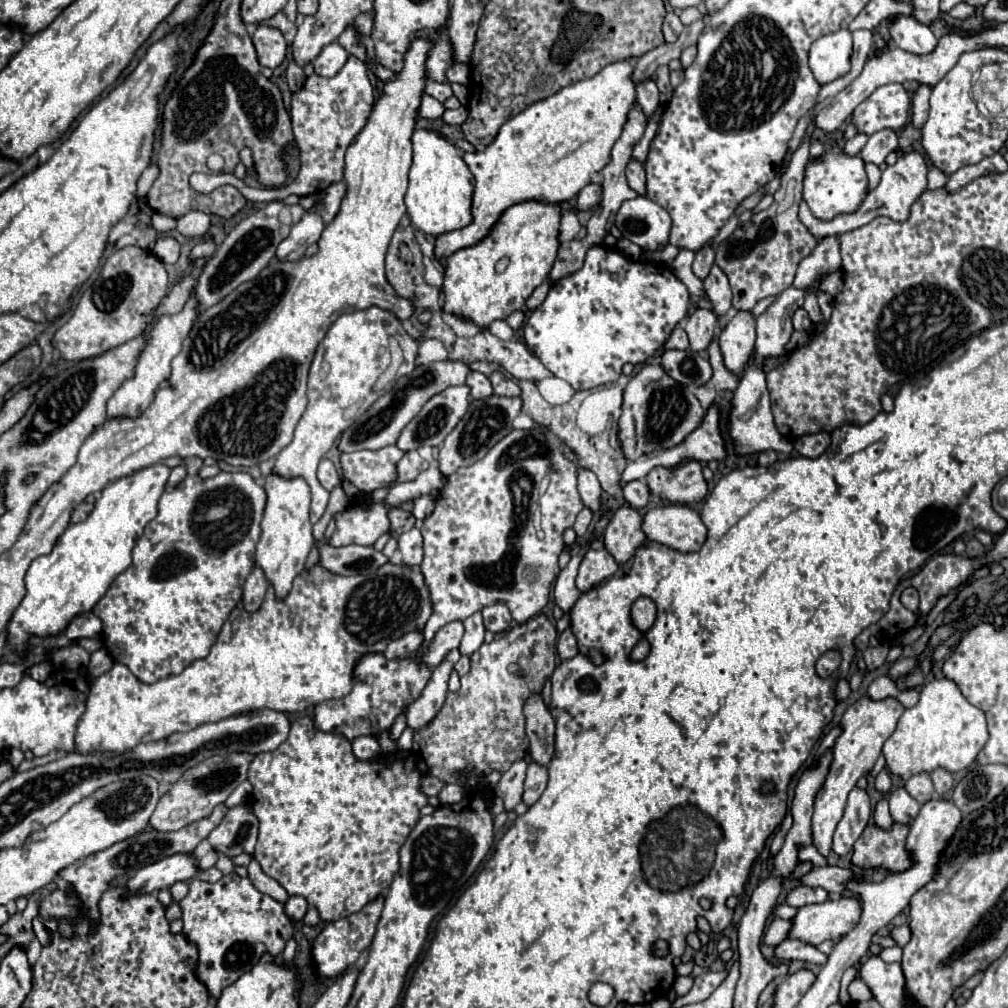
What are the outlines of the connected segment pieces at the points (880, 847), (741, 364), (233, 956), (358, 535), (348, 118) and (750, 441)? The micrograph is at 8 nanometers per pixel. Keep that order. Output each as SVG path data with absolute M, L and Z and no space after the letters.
M894 824L892 830L880 830L868 826L854 844L852 862L862 868L888 868L890 872L902 872L910 866L910 854L904 848L908 826Z
M738 312L724 332L718 338L720 350L724 356L724 366L740 376L746 368L746 360L754 354L754 342L756 342L756 320L750 312Z
M226 874L216 884L190 880L190 892L180 902L184 928L182 934L198 946L198 978L208 986L212 998L236 982L244 972L254 968L264 952L272 956L282 954L286 942L292 938L292 920L284 912L284 904L258 892L248 878Z
M394 484L386 486L386 488L378 488L374 492L370 492L366 498L358 498L356 502L352 502L348 508L344 508L342 512L336 512L334 514L334 520L336 520L336 532L332 534L332 538L328 540L330 546L348 546L348 544L362 544L362 546L372 546L382 534L388 534L390 532L390 518L388 518L388 512L392 510L392 506L384 504L390 488Z
M350 56L344 68L332 76L322 78L318 74L312 74L306 78L304 86L292 94L292 128L294 138L300 150L300 172L296 180L284 188L250 188L242 180L238 180L232 174L194 174L190 176L190 186L202 194L212 192L214 188L222 184L234 184L246 200L252 202L272 202L272 200L284 200L290 194L308 196L324 192L330 184L336 184L344 178L344 152L348 144L354 140L354 136L364 128L366 118L374 104L374 88L370 82L370 72L366 62L362 62L356 56Z
M752 364L750 368L746 368L746 372L742 374L740 384L734 392L730 414L728 414L728 434L734 442L734 452L738 456L756 454L762 450L774 450L774 452L786 454L786 456L790 456L794 452L792 442L786 440L774 424L774 418L770 412L770 396L768 396L768 388L766 388L766 372L762 372L762 368L758 368L758 364Z

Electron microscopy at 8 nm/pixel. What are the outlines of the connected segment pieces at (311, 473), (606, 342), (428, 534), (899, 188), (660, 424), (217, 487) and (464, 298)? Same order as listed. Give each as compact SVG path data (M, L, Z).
M366 308L366 310L342 314L326 332L326 338L322 340L324 350L316 350L308 376L308 408L296 426L294 440L278 454L276 464L272 468L272 472L284 478L294 478L294 476L306 478L306 482L312 488L312 508L310 508L312 524L316 524L326 512L326 504L330 496L320 486L316 478L316 468L322 456L334 446L338 436L352 422L356 422L378 396L384 394L384 392L372 392L372 386L376 384L378 376L390 366L390 348L388 348L390 336L394 336L400 348L404 350L404 362L398 368L398 378L400 378L416 368L418 342L412 336L408 336L408 332L402 328L402 322L390 310Z
M596 244L586 252L584 266L578 272L552 284L542 306L530 314L524 326L524 338L528 348L554 376L566 380L574 390L590 390L616 382L622 376L622 366L626 362L644 364L654 352L658 352L672 328L688 314L688 298L690 294L686 286L666 264L652 260L634 262L622 256L616 248Z
M538 428L512 430L482 460L450 474L434 512L422 526L424 560L420 568L430 590L434 612L426 622L418 658L438 628L454 620L466 620L482 604L506 604L518 624L538 616L548 604L552 582L560 572L558 556L566 546L562 534L568 526L574 526L582 508L584 504L576 490L576 464L562 454L556 438L542 434Z
M912 150L912 152L906 152L902 156L898 156L898 162L888 166L884 172L882 172L882 178L880 178L880 184L876 190L872 190L866 200L862 202L860 210L858 212L852 212L852 214L842 214L842 216L836 216L834 220L818 220L810 214L806 202L800 202L800 222L808 228L808 232L816 238L816 240L822 240L826 234L844 234L844 232L850 232L850 230L856 230L864 224L868 224L870 220L874 220L876 216L888 216L892 220L906 220L908 214L910 214L910 206L912 202L926 190L926 174L928 174L928 164L926 164L926 158Z
M646 364L624 388L618 438L622 442L622 450L626 458L636 460L642 454L668 450L682 444L682 440L690 432L694 432L694 428L698 428L702 418L704 418L704 410L698 398L690 390L686 390L676 380L672 380L662 366Z
M220 472L214 478L202 480L200 476L186 476L180 484L166 488L166 492L162 494L160 502L158 502L158 516L144 528L142 538L138 540L132 556L134 562L128 570L124 570L108 588L108 592L100 598L100 602L92 608L92 612L102 620L104 624L104 648L108 650L108 654L114 658L114 662L120 662L124 666L130 668L130 672L146 682L152 684L160 678L172 676L182 672L184 668L188 668L194 660L202 660L202 656L210 654L210 644L214 644L214 640L218 638L218 632L222 628L222 624L226 622L226 616L230 616L230 612L236 608L236 604L242 600L242 584L246 580L246 576L252 572L254 568L254 548L258 544L260 538L260 522L262 522L262 514L264 514L264 506L266 506L266 492L262 486L258 486L250 474L246 472Z
M526 200L506 208L484 240L446 258L444 312L460 314L480 328L488 328L490 322L524 310L524 302L548 278L558 256L560 220L558 204Z

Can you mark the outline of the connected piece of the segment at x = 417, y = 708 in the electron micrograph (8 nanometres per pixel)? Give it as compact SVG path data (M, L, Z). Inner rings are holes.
M452 650L444 662L434 670L428 686L424 688L422 696L408 708L408 714L406 714L406 724L408 728L412 728L414 732L426 728L434 718L436 714L440 712L444 700L446 700L446 692L448 692L448 678L450 678L450 672L454 668L454 664L460 660L460 652L458 650Z

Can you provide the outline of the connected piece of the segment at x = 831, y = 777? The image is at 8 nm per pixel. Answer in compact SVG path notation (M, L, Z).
M860 698L852 706L846 708L846 712L840 720L842 734L836 738L834 748L832 748L830 770L826 774L824 786L818 790L818 794L814 798L812 844L818 848L818 852L822 856L828 856L832 852L832 836L844 814L846 798L848 798L850 790L856 786L856 782L862 776L866 776L872 770L874 760L878 760L878 756L882 752L882 744L896 730L896 724L898 724L902 712L904 712L904 706L894 698L884 698L878 702L872 702L870 698Z

